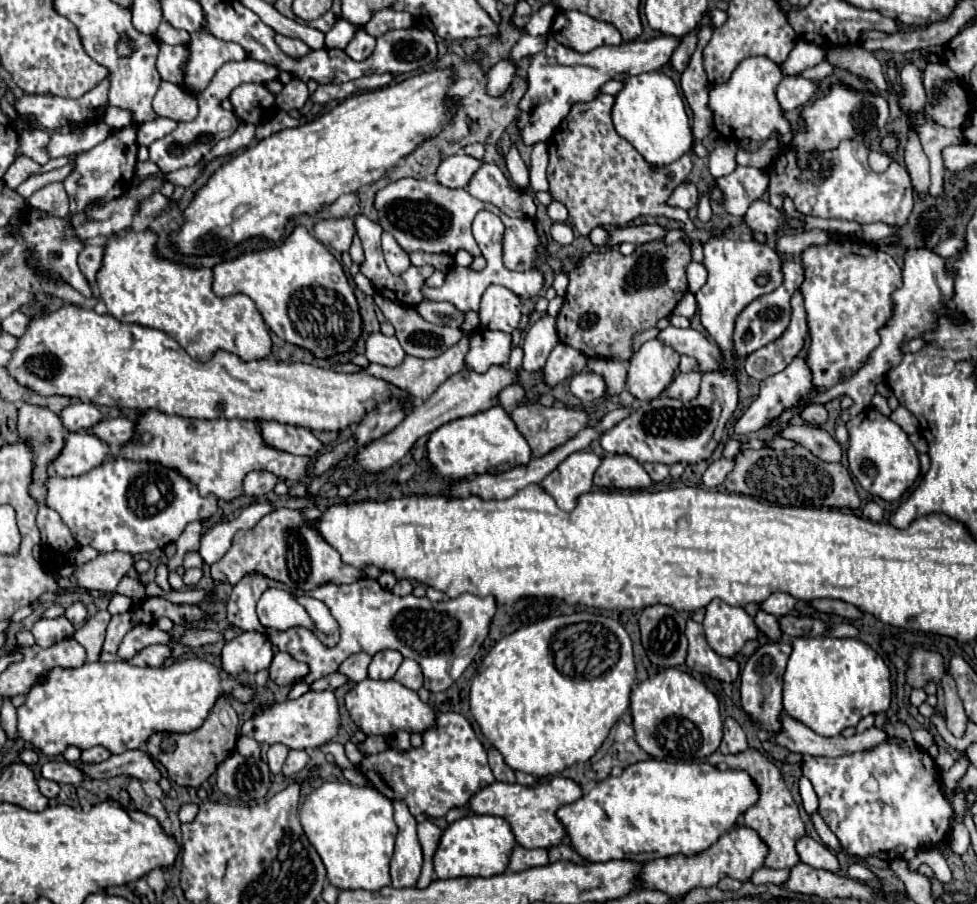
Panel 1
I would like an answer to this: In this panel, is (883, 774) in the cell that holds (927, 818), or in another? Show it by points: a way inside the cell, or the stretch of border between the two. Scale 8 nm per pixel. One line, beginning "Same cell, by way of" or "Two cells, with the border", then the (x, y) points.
Same cell, by way of (914, 812)

